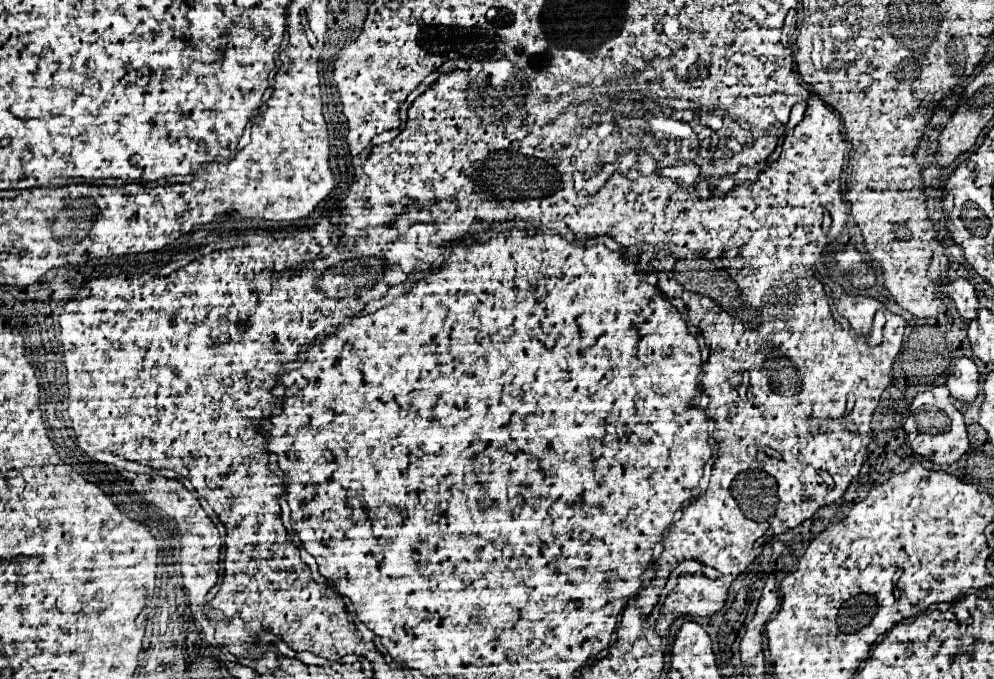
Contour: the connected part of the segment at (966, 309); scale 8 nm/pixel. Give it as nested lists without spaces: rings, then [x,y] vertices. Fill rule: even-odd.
[[[954,279],[944,285],[944,293],[954,299],[958,313],[964,319],[976,319],[976,309],[978,309],[978,299],[972,283],[968,279]]]

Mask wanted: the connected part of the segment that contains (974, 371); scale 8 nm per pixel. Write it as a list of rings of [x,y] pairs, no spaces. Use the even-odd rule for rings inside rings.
[[[960,357],[954,363],[954,369],[944,377],[944,385],[948,387],[950,395],[960,401],[972,401],[978,395],[978,367],[972,359]]]

